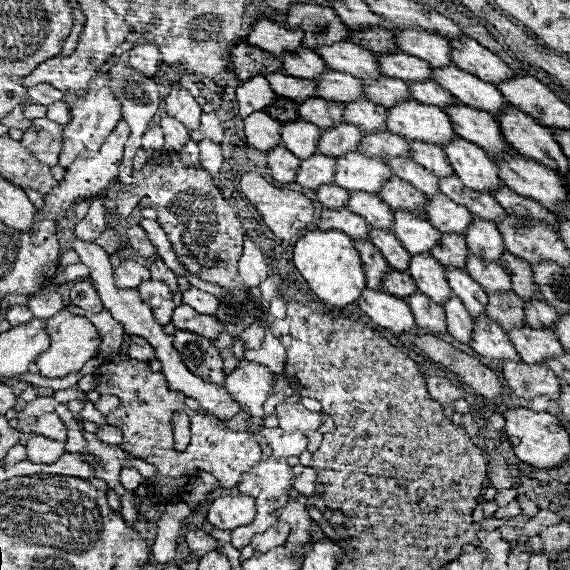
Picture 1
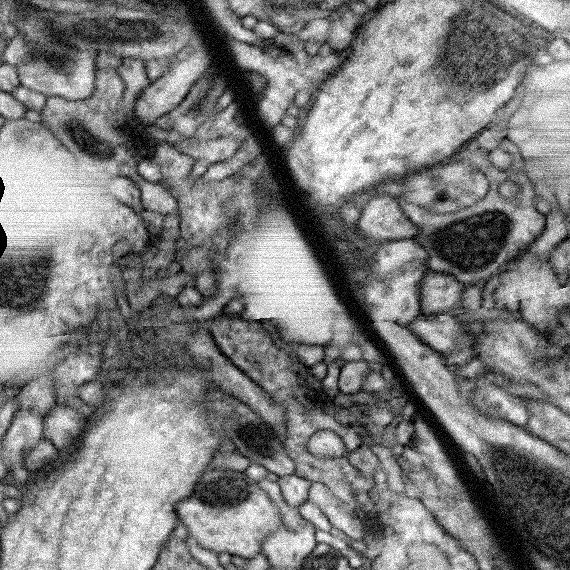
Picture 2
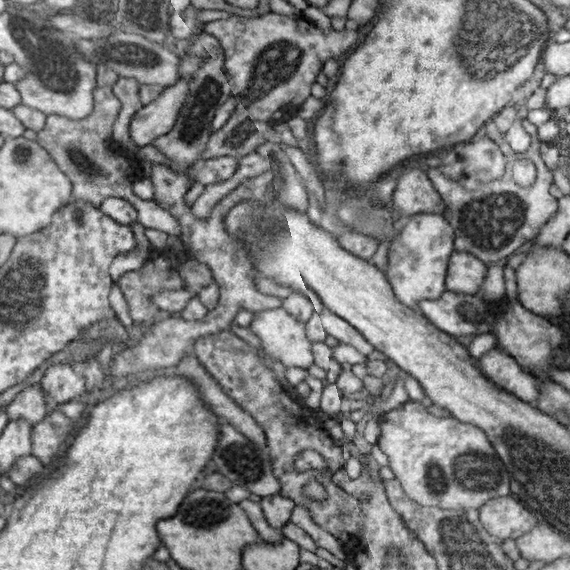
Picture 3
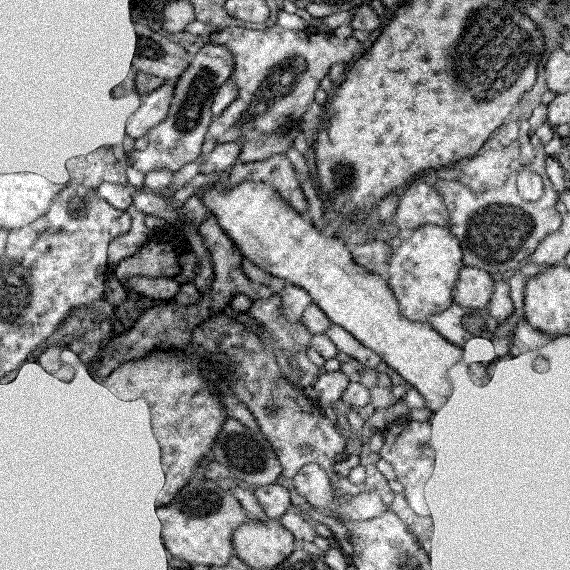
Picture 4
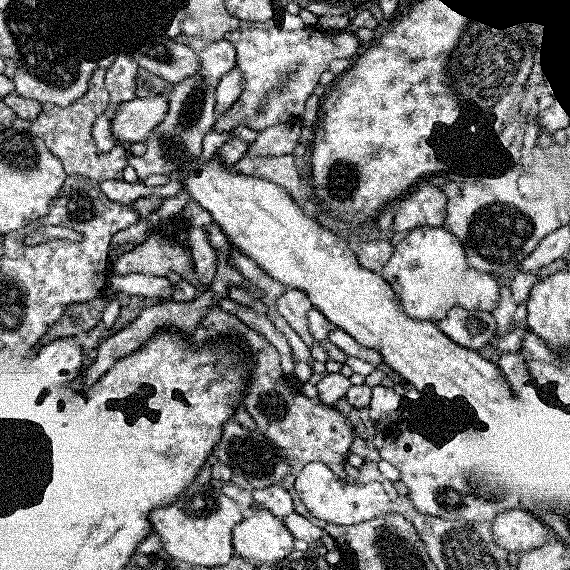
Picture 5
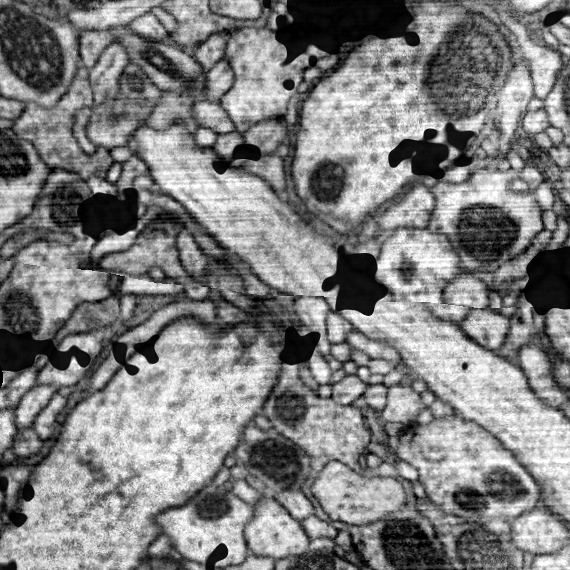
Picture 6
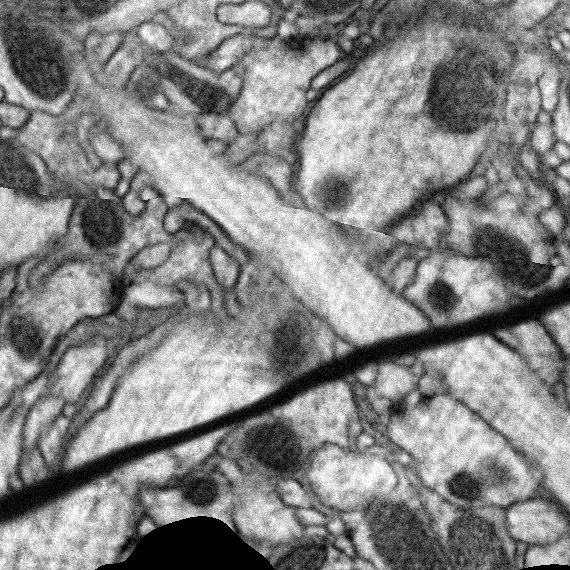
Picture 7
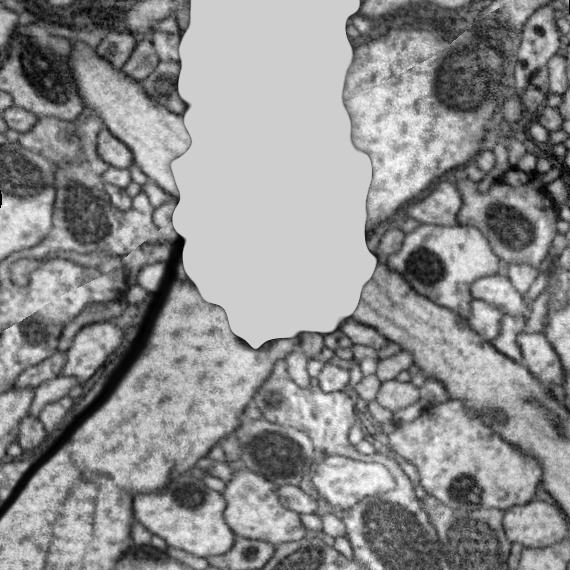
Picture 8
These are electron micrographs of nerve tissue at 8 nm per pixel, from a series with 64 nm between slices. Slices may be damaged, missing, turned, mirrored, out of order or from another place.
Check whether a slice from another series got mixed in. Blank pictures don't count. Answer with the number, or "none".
1

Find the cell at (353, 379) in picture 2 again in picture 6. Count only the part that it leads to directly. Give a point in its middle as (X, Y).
(348, 391)

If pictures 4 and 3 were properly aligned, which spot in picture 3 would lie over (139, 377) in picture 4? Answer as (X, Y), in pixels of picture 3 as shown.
(144, 389)

